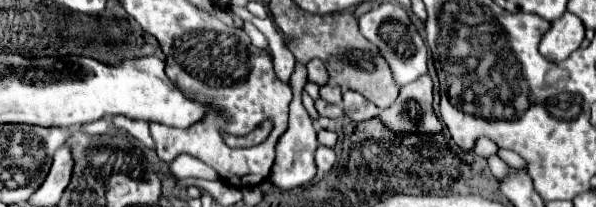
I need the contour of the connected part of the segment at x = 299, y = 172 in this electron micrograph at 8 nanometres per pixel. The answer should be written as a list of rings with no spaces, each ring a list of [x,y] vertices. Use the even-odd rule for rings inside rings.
[[[297,63],[295,67],[295,73],[291,77],[291,85],[293,85],[293,101],[291,101],[291,113],[289,113],[289,129],[281,135],[279,139],[279,147],[277,147],[277,161],[275,161],[275,167],[269,175],[269,181],[273,185],[277,185],[279,189],[295,189],[295,187],[301,187],[305,183],[309,183],[313,177],[315,177],[315,161],[313,161],[313,153],[317,149],[317,135],[315,135],[315,129],[313,129],[313,121],[309,117],[309,113],[305,111],[303,103],[301,103],[301,93],[303,93],[303,85],[307,81],[307,73],[305,73],[305,67]],[[303,147],[311,147],[311,151],[299,151]]]

